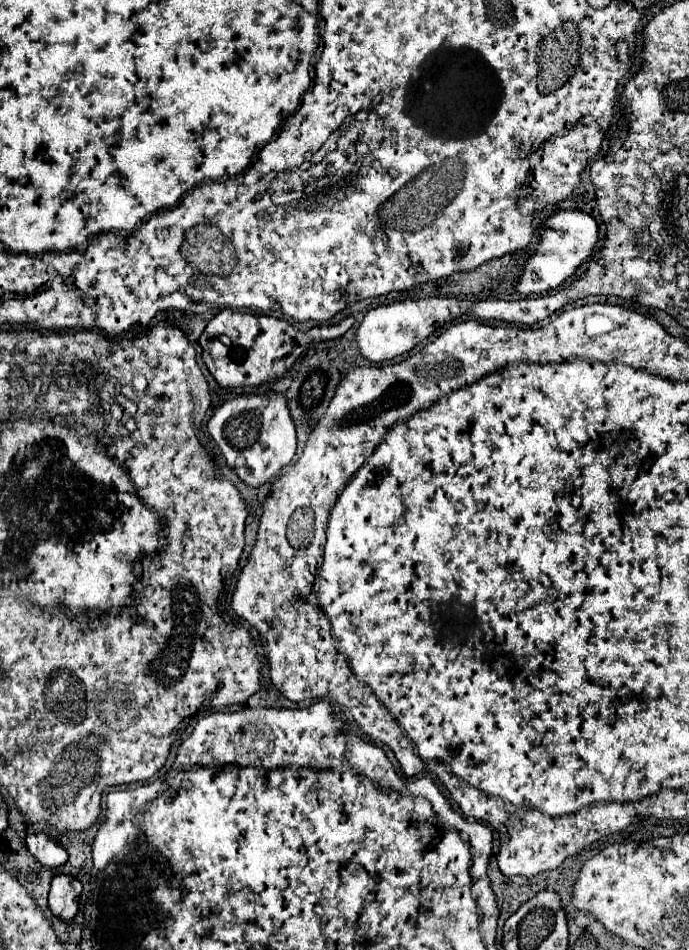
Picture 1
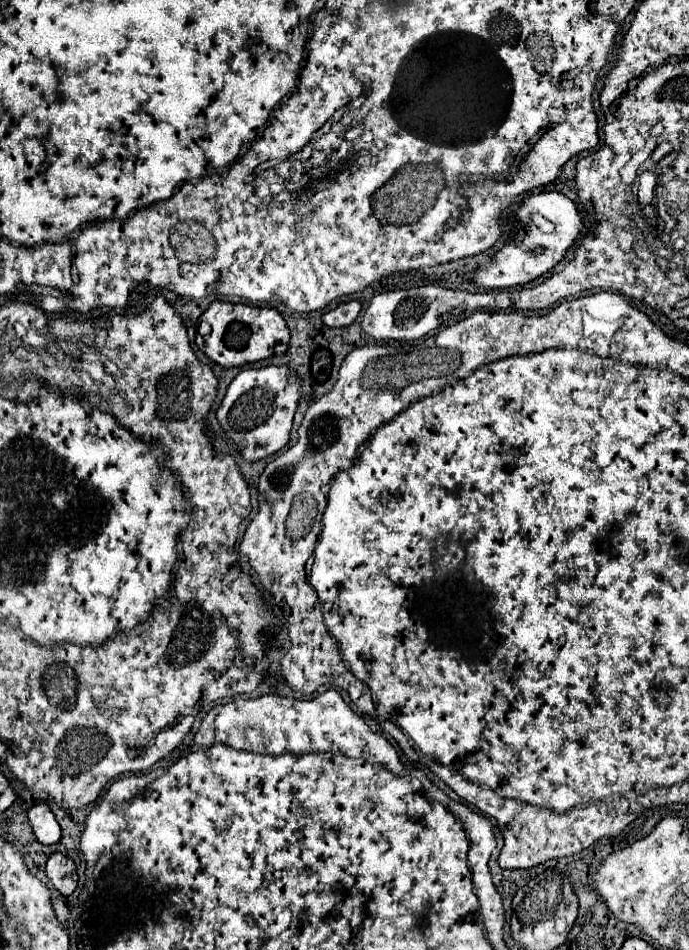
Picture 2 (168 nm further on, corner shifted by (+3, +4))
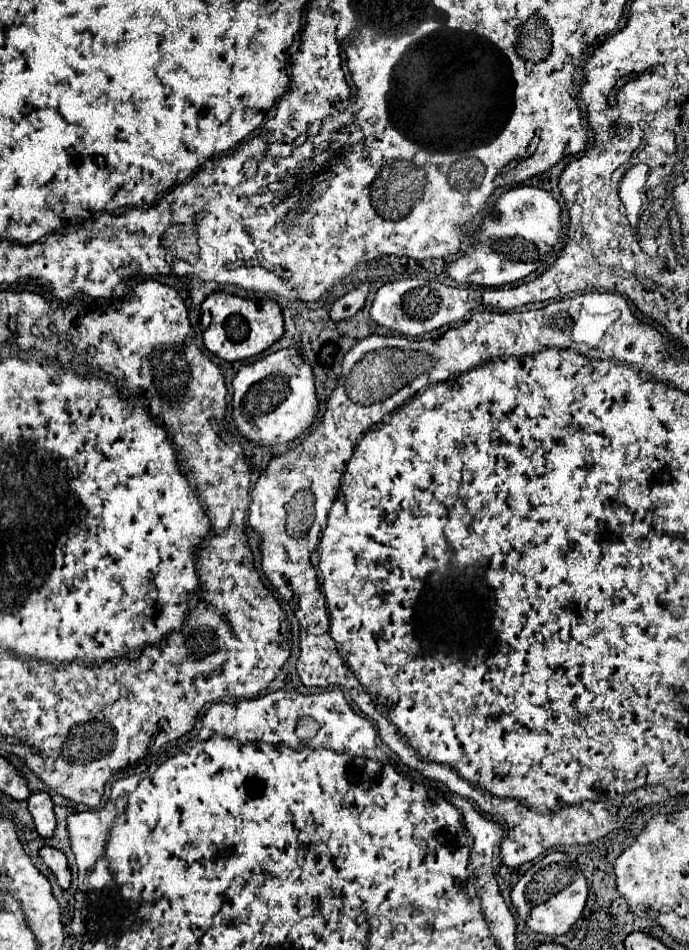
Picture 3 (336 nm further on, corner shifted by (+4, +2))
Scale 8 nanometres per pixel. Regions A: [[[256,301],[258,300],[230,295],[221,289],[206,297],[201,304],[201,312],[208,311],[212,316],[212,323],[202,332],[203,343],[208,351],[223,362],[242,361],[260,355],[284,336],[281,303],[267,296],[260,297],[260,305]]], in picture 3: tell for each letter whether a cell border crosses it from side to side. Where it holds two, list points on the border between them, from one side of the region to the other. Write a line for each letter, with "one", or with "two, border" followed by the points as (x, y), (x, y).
A: one

